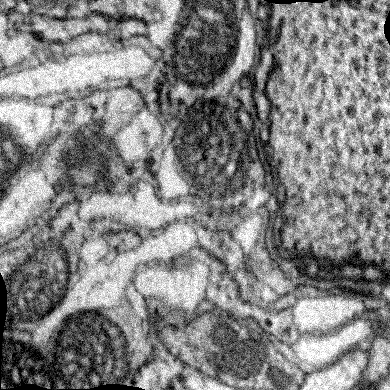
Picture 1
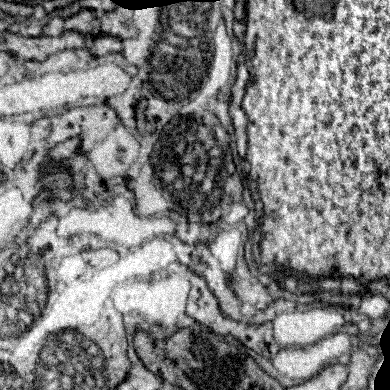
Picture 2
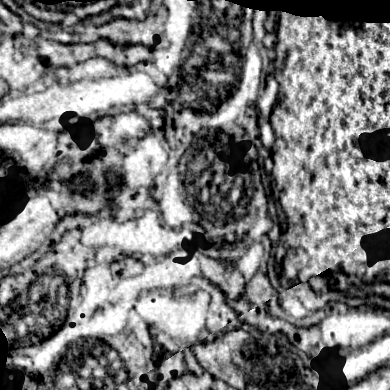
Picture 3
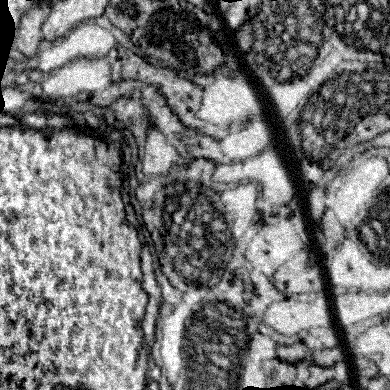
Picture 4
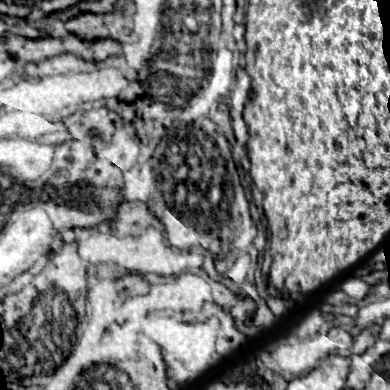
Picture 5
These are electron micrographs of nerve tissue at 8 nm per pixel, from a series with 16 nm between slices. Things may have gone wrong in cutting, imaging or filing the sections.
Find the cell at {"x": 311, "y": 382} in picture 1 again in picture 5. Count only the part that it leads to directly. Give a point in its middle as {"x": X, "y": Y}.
{"x": 321, "y": 386}

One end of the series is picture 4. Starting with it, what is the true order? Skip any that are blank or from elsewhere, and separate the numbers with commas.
4, 2, 1, 3, 5

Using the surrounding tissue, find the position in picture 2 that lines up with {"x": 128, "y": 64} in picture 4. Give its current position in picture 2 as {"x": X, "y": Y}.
{"x": 257, "y": 338}

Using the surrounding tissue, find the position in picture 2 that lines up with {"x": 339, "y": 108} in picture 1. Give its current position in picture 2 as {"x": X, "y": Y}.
{"x": 315, "y": 122}

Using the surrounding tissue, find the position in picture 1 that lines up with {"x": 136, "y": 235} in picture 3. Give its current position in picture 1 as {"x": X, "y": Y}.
{"x": 133, "y": 209}

